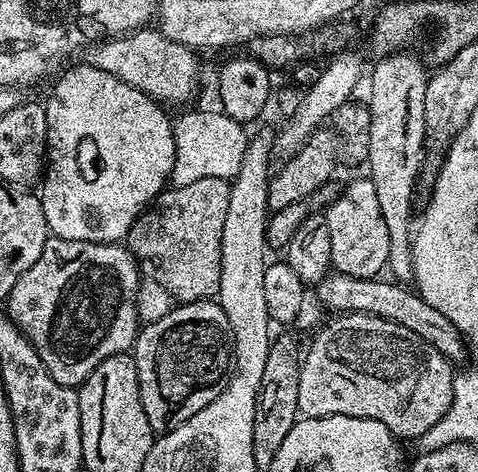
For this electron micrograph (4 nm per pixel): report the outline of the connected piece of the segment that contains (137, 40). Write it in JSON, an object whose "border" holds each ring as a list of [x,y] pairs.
{"border":[[[155,27],[134,30],[122,37],[104,39],[90,46],[89,63],[117,75],[125,83],[137,87],[154,101],[187,101],[199,81],[199,61],[194,48],[174,42]]]}

